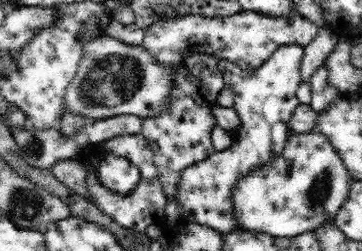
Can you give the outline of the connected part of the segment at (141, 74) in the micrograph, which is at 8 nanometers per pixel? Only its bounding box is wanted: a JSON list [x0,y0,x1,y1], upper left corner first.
[63,34,175,121]

